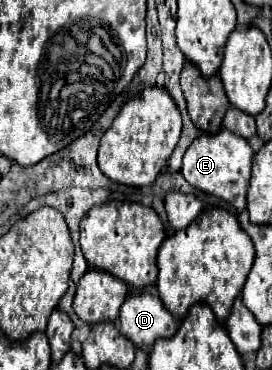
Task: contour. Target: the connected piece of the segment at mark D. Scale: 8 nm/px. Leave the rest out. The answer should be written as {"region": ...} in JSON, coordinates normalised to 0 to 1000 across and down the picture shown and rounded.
{"region":[[[577,795],[474,800],[438,849],[438,897],[496,935],[548,946],[577,914],[621,914],[658,870],[621,849]]]}

